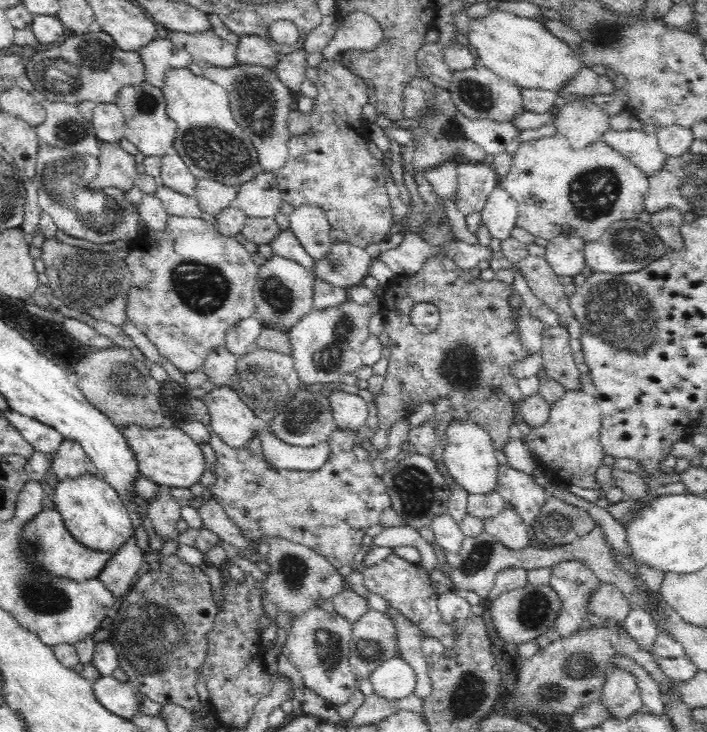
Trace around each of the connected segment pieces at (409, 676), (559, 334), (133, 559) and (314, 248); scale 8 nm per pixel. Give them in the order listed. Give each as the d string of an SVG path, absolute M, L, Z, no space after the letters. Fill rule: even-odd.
M399 656L385 660L369 676L373 692L387 700L402 700L410 696L416 686L414 669Z
M547 326L542 344L541 367L548 377L563 384L567 390L583 390L578 379L581 374L577 368L580 356L574 354L570 348L570 334L567 327Z
M133 532L132 536L108 559L98 577L115 598L124 598L131 590L133 586L132 578L137 574L138 569L142 566L142 562L144 562L144 552L140 549L140 545L136 543L136 535Z
M313 204L294 208L290 217L290 227L315 263L326 259L334 242L331 227L324 211Z

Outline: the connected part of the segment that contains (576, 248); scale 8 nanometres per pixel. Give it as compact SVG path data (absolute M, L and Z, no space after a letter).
M559 235L545 247L544 258L557 276L572 276L579 280L582 270L586 268L586 244L580 236Z

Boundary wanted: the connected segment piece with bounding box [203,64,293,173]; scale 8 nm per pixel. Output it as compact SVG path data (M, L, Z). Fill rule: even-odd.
M252 64L230 68L204 66L203 77L228 91L230 110L234 120L255 146L262 170L276 173L280 168L284 168L288 162L287 144L291 137L287 124L289 114L293 110L292 90L279 79L277 67L264 68Z

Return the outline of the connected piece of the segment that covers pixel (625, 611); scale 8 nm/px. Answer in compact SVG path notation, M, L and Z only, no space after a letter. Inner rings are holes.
M598 582L596 592L590 596L588 609L596 616L623 624L630 614L632 603L613 584Z

